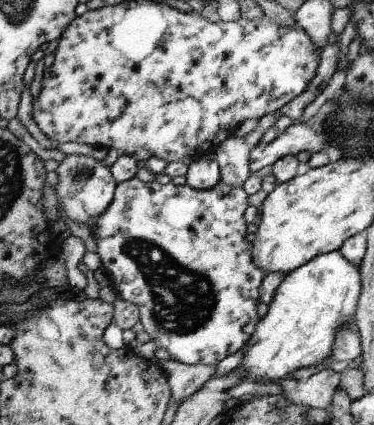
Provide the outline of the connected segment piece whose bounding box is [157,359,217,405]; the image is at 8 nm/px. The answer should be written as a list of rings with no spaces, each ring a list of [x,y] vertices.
[[[159,360],[160,370],[166,375],[166,379],[170,388],[170,396],[173,396],[175,403],[183,398],[189,398],[193,392],[201,388],[203,382],[211,378],[215,373],[215,364],[207,366],[207,364],[186,365],[185,363],[169,360]]]

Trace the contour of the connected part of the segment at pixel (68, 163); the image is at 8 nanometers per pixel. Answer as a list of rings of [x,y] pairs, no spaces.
[[[70,154],[58,162],[54,171],[57,174],[55,192],[58,206],[65,212],[65,216],[69,220],[85,224],[91,229],[97,216],[109,206],[109,202],[113,198],[117,182],[114,180],[109,167],[89,155]]]

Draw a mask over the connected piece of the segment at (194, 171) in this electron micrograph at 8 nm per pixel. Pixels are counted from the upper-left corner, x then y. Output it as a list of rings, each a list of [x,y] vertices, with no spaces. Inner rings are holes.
[[[209,153],[191,161],[184,177],[184,184],[193,190],[213,188],[220,181],[216,155]]]

